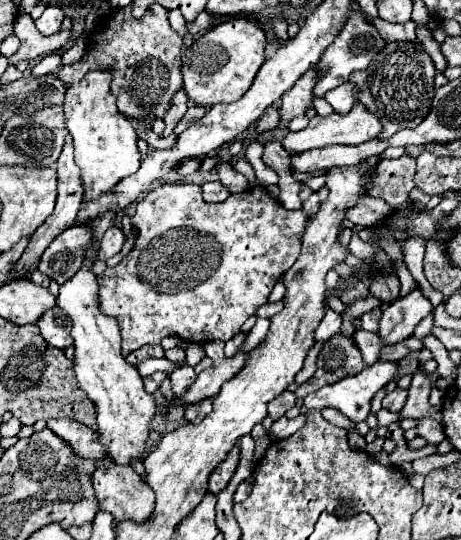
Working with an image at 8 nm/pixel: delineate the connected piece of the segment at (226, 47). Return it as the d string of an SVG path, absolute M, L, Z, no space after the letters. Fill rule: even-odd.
M228 19L206 31L184 51L182 75L188 99L200 107L212 107L216 103L232 103L240 99L264 63L264 47L264 31L258 23L248 19Z

